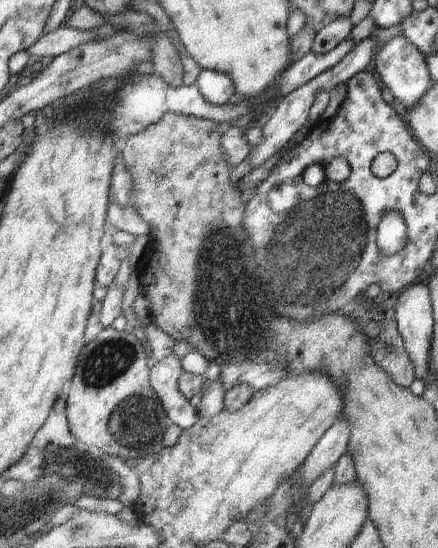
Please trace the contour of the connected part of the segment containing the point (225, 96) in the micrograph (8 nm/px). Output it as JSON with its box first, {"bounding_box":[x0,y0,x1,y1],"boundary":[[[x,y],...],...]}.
{"bounding_box":[195,69,237,106],"boundary":[[[202,69],[195,80],[195,84],[201,90],[201,94],[205,96],[205,100],[213,106],[228,104],[227,102],[237,92],[231,76],[215,70]]]}

